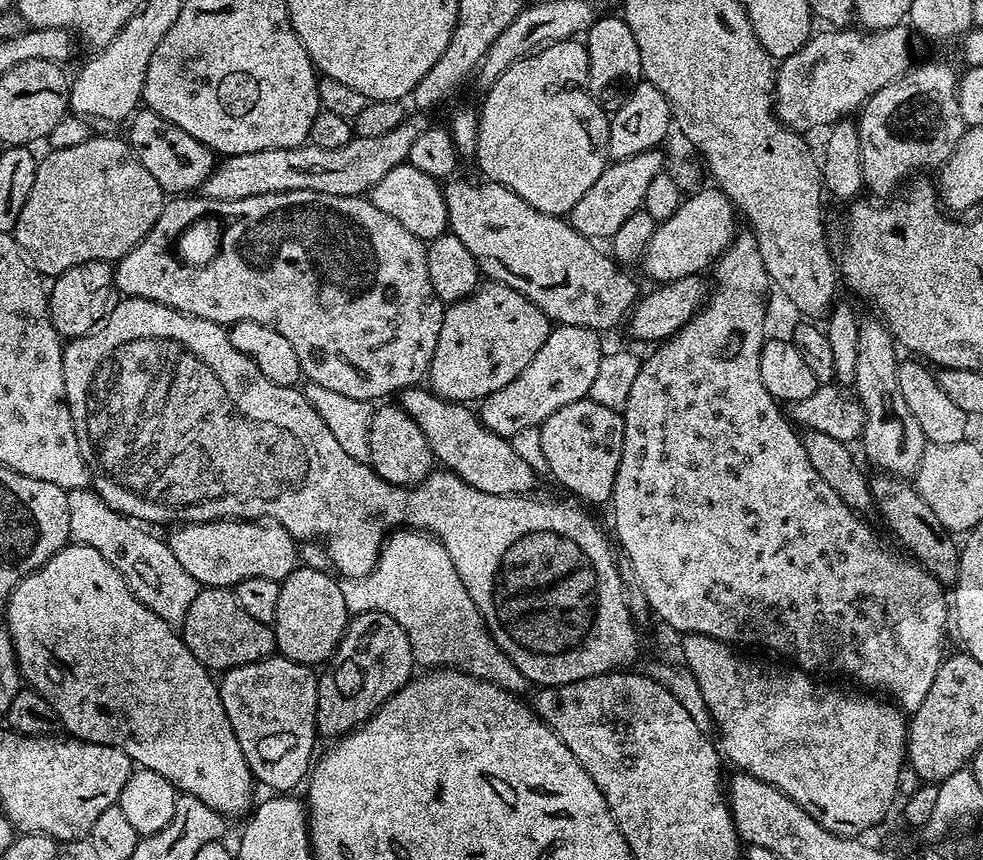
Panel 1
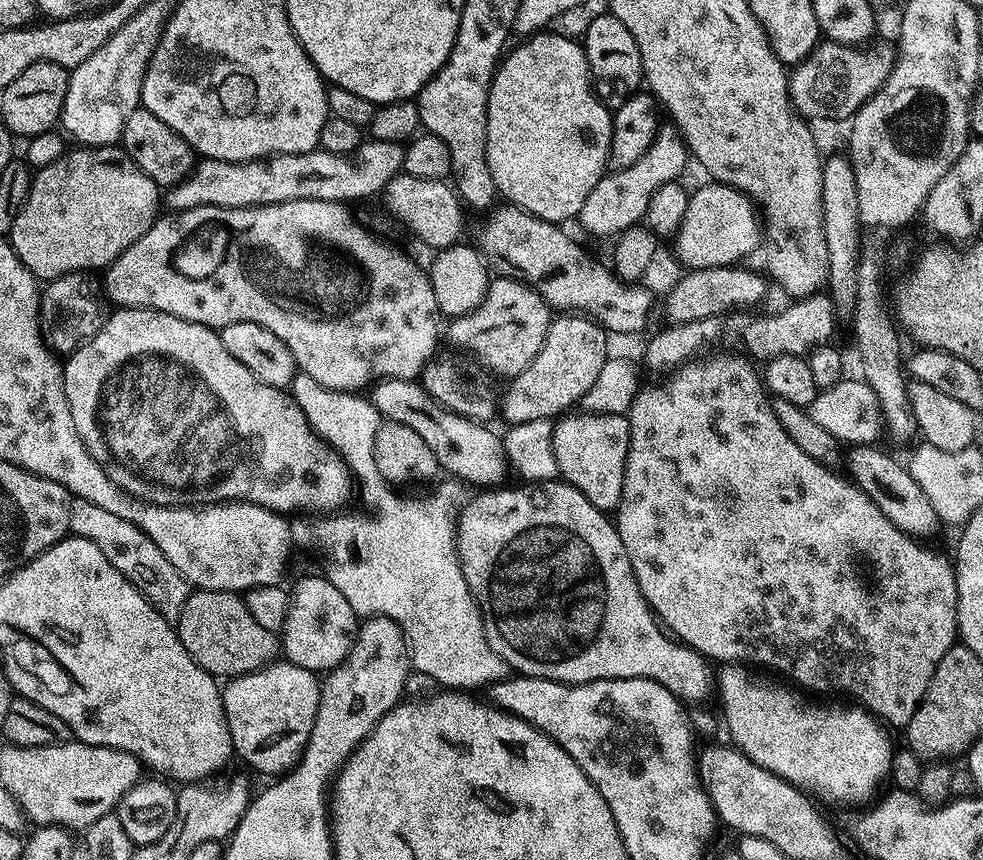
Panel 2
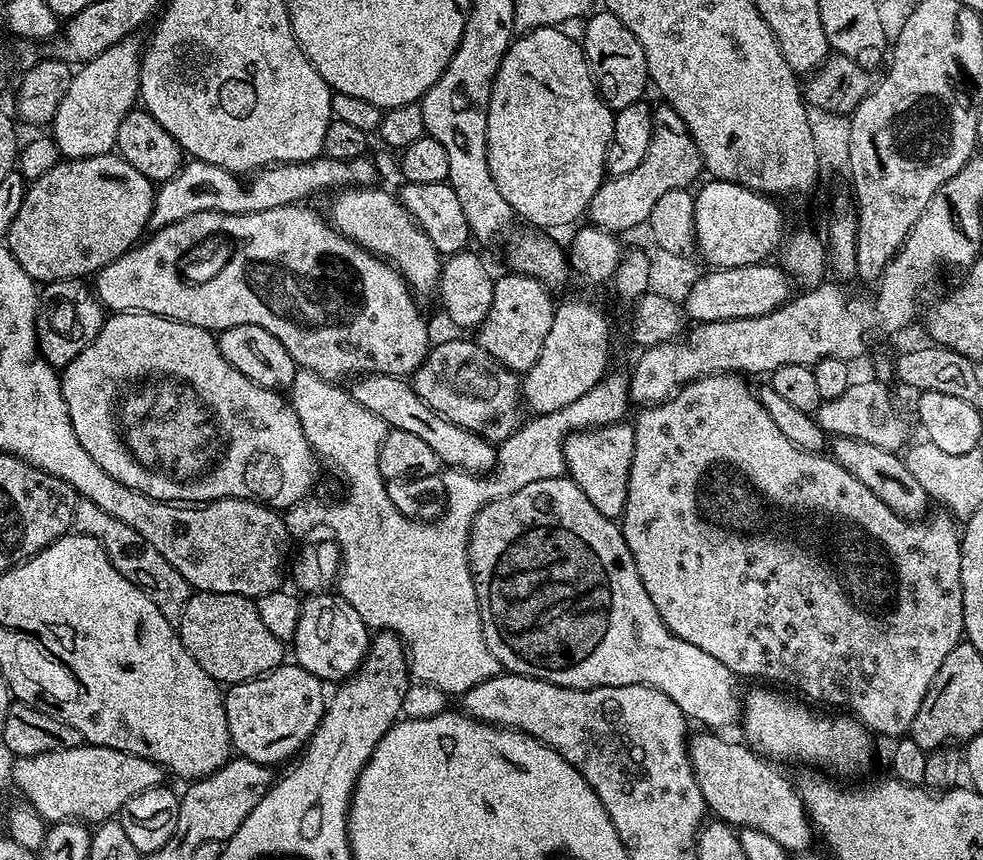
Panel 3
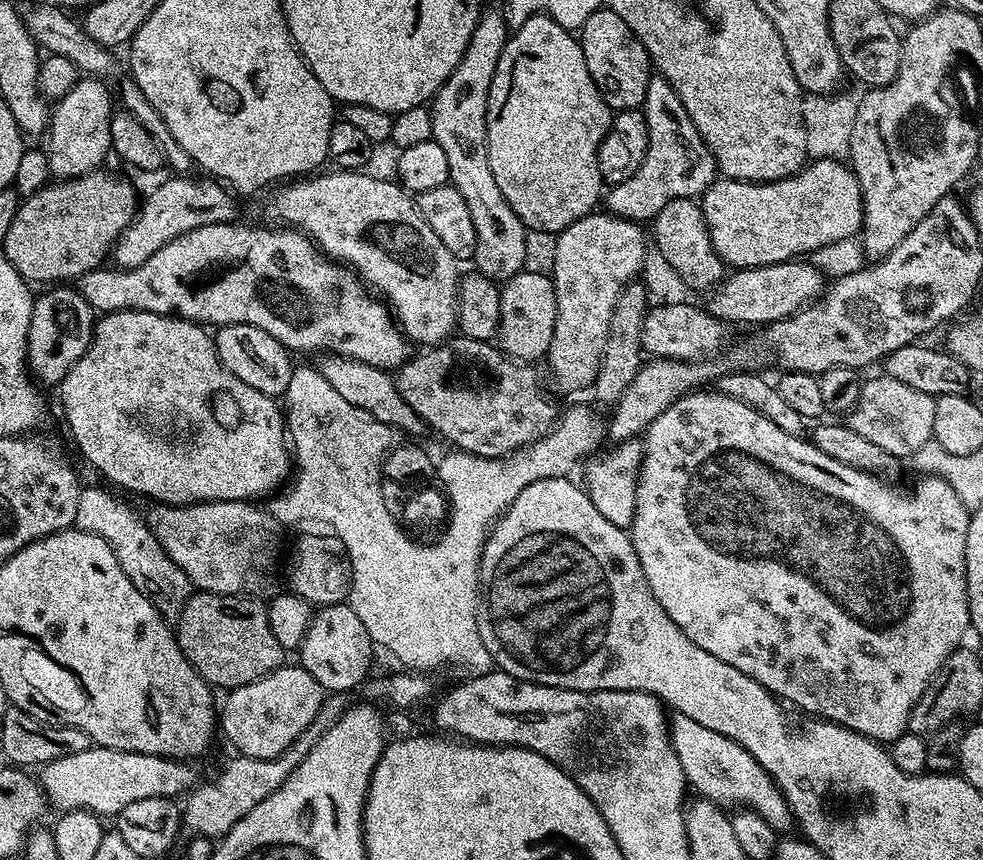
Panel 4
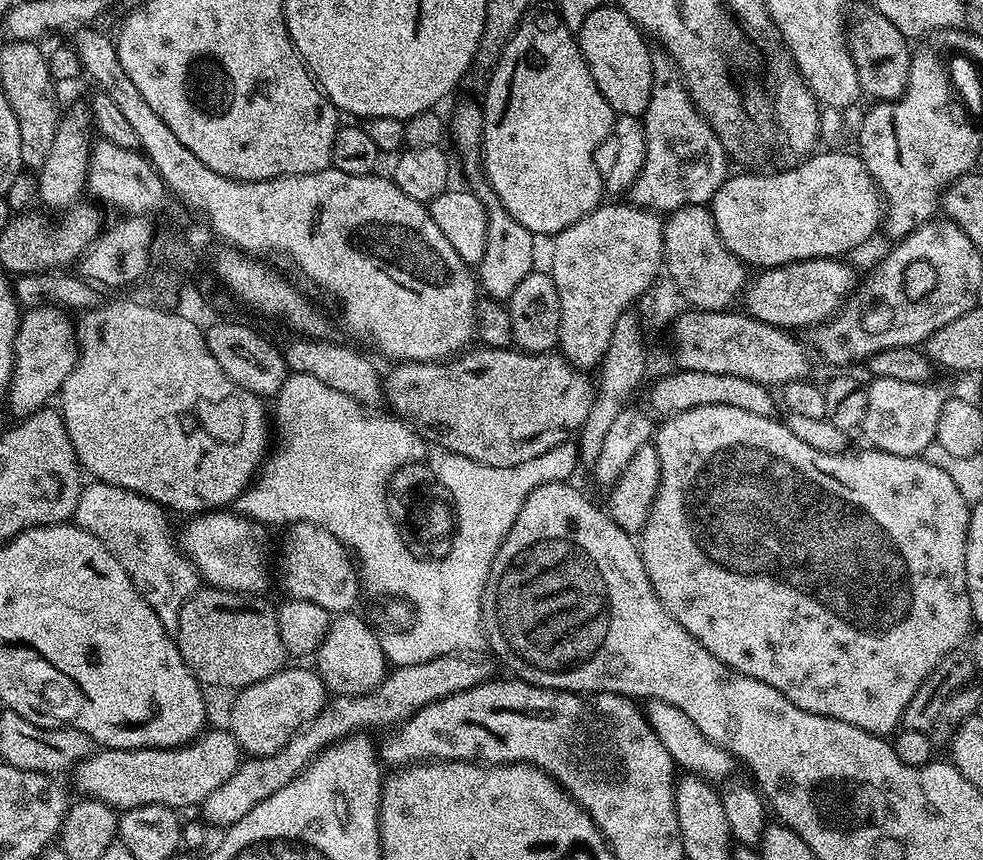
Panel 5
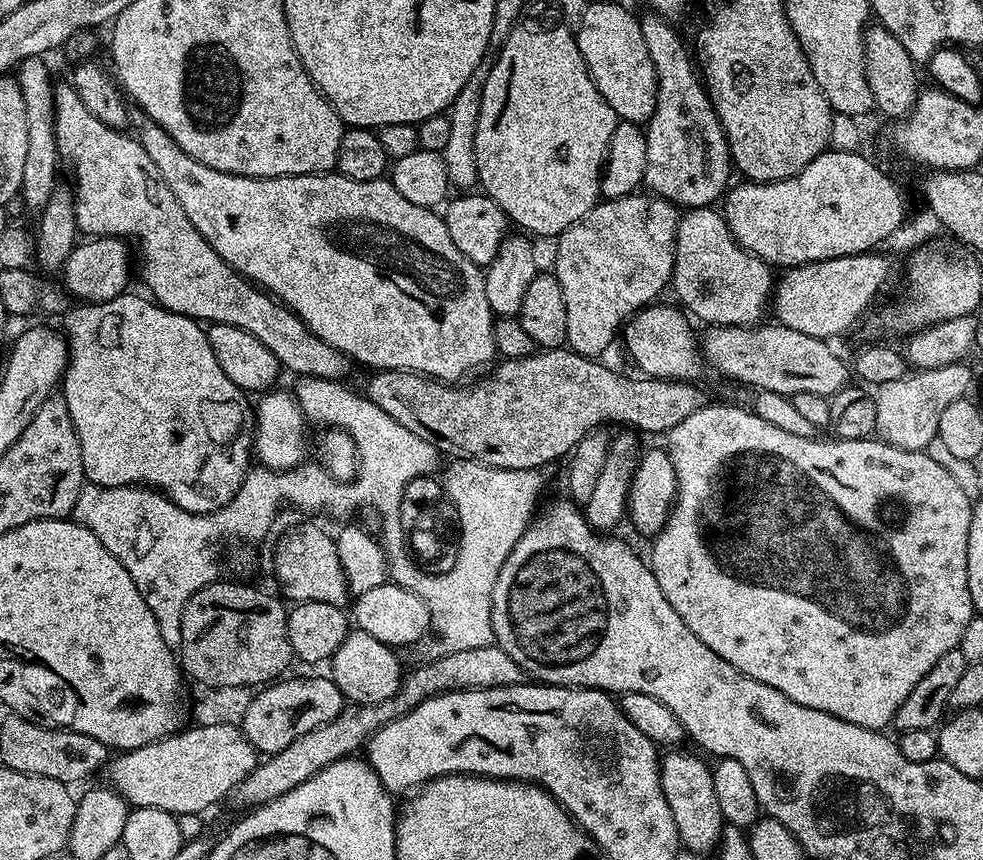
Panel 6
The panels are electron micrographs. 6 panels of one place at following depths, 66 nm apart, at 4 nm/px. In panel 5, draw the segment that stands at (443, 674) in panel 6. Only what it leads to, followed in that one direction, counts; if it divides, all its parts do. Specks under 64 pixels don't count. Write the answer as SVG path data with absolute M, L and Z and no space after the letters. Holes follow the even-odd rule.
M451 652L438 658L430 658L430 662L393 667L384 677L384 681L372 692L353 696L332 696L324 709L309 724L305 724L293 734L285 748L280 748L269 756L245 759L238 766L236 773L226 778L226 782L222 782L222 786L218 786L214 794L204 799L203 819L209 825L217 824L220 830L227 830L234 822L246 818L246 814L250 814L250 810L254 810L258 802L266 802L270 794L282 790L286 782L298 778L308 767L308 763L332 744L345 740L348 736L364 734L372 730L368 728L384 728L387 724L399 726L414 714L418 714L418 710L442 698L462 694L479 684L488 683L497 675L496 668L498 669L497 661L491 655Z

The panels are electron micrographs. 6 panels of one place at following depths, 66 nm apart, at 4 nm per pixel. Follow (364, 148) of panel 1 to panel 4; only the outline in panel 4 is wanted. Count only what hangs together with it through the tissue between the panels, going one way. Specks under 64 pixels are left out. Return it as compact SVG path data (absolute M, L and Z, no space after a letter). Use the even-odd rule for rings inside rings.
M172 174L169 177L145 200L143 197L132 225L116 241L116 247L110 253L115 267L125 270L137 268L146 262L146 258L150 258L150 254L166 246L166 242L198 226L230 224L237 219L233 193L221 181L215 178L195 180L192 174Z

